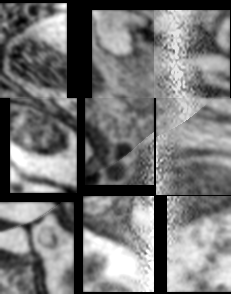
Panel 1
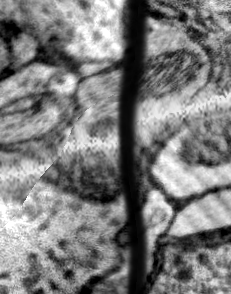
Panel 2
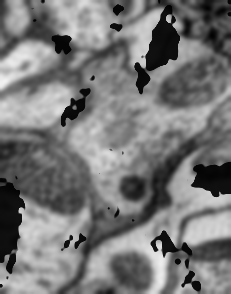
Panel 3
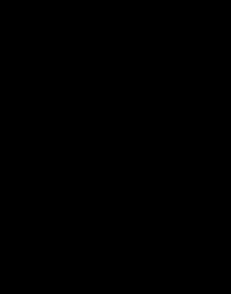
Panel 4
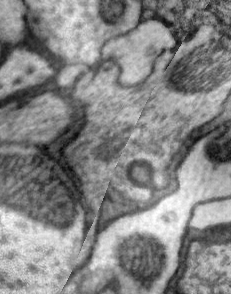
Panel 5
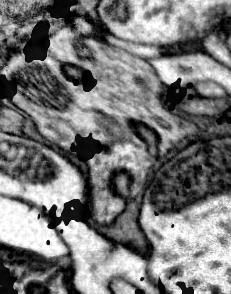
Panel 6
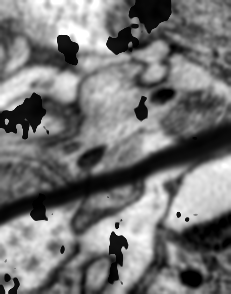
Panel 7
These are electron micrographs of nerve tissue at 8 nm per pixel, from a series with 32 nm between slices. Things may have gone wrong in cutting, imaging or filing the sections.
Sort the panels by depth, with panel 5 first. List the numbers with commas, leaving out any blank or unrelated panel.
5, 3, 1, 2, 7, 6

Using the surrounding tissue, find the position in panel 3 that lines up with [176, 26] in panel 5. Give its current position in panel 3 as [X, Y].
[184, 11]

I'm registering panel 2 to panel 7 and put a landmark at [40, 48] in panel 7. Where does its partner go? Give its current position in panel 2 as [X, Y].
[47, 52]

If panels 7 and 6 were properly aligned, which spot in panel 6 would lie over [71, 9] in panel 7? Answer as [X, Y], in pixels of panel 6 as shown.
[160, 3]

